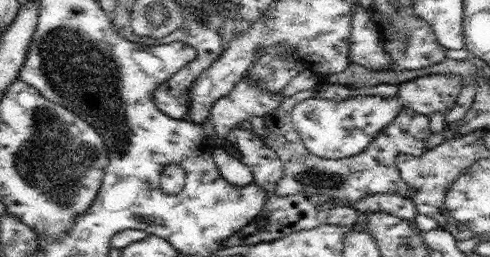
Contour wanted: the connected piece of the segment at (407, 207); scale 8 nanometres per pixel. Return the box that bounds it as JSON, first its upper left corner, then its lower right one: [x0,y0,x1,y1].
[350,191,418,220]

